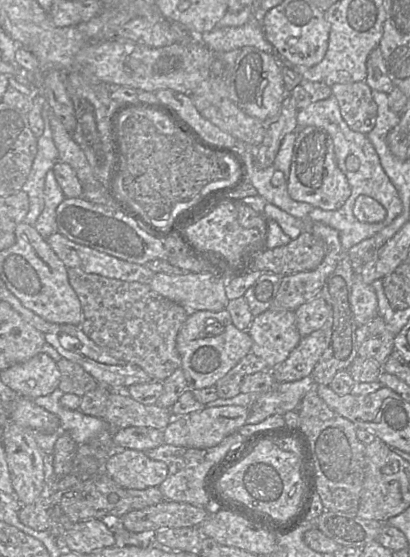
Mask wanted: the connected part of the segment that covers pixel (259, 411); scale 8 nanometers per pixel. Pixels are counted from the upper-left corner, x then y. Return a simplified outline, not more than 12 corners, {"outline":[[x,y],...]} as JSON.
{"outline":[[312,375],[276,383],[267,393],[217,398],[206,408],[249,409],[247,424],[297,411],[316,387]]}

